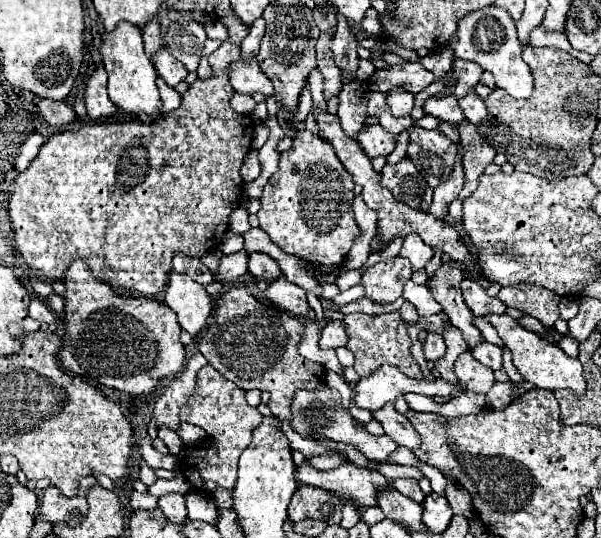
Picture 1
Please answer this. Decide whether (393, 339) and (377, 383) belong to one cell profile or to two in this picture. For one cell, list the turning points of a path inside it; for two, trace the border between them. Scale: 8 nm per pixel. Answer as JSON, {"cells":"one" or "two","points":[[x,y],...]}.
{"cells":"two","points":[[362,378],[372,375],[381,365],[389,364],[397,367],[403,375],[411,379],[424,379]]}

